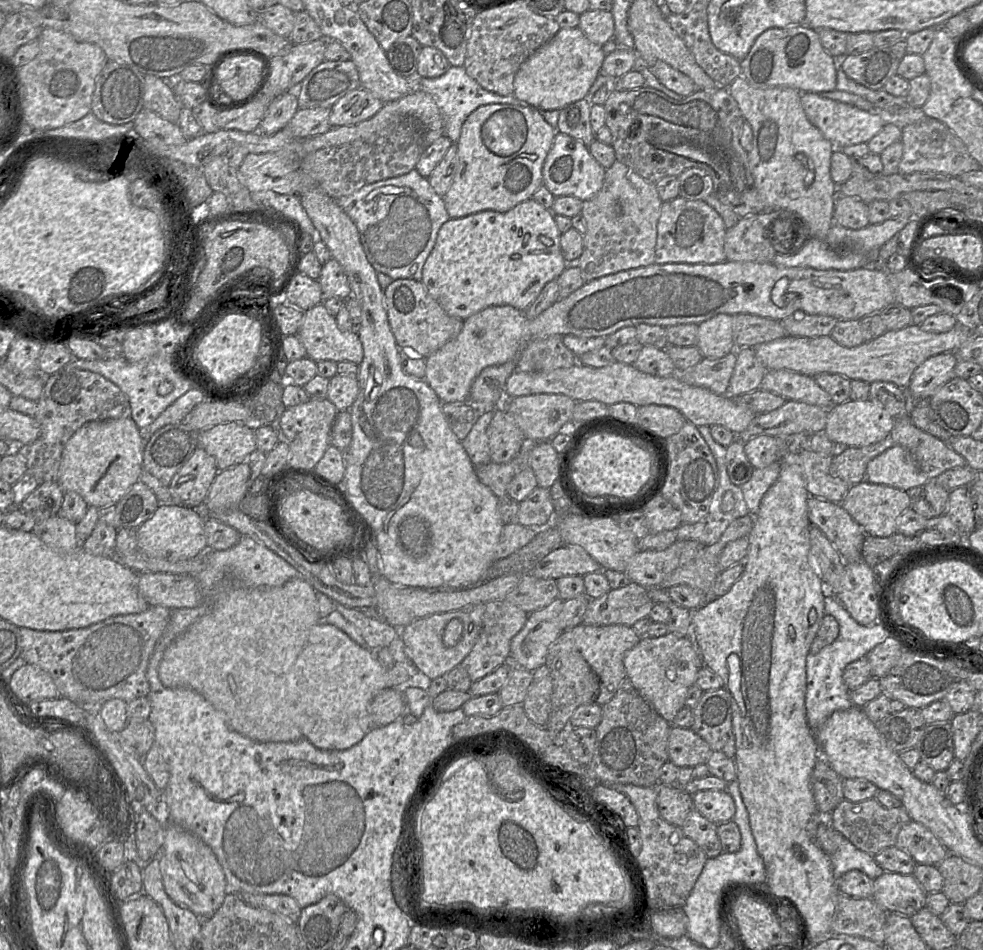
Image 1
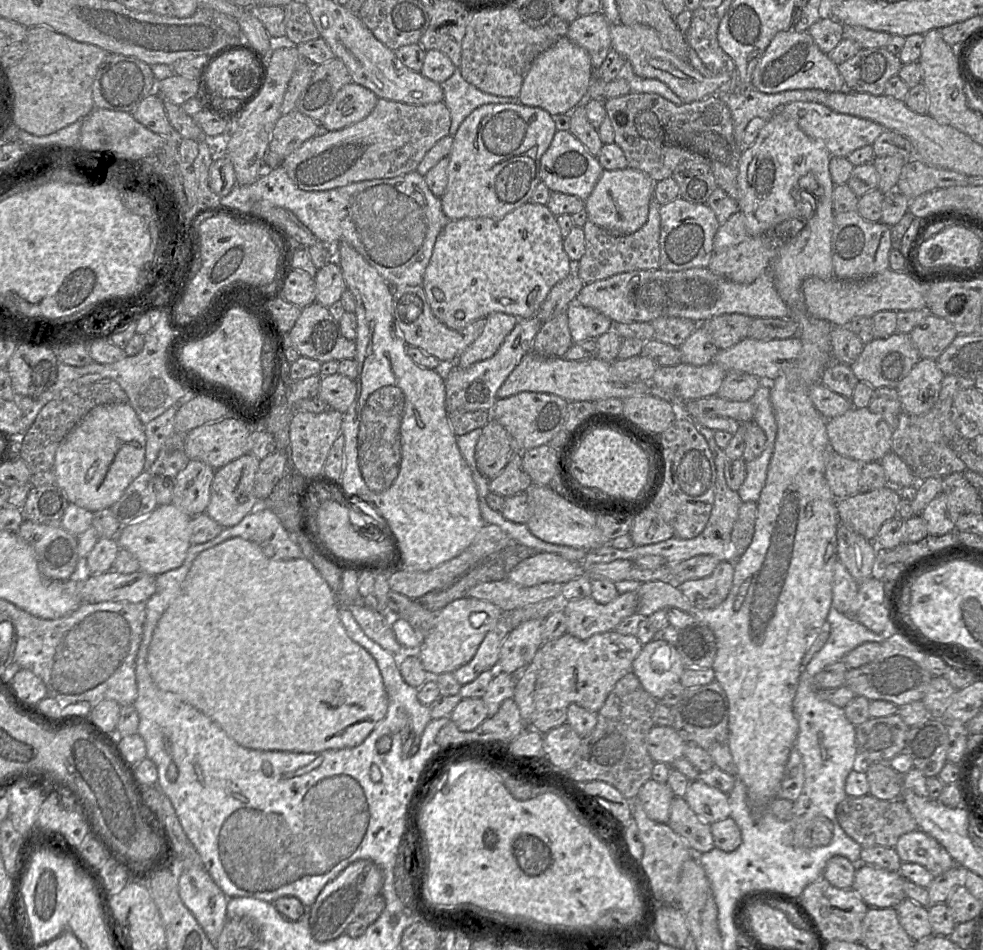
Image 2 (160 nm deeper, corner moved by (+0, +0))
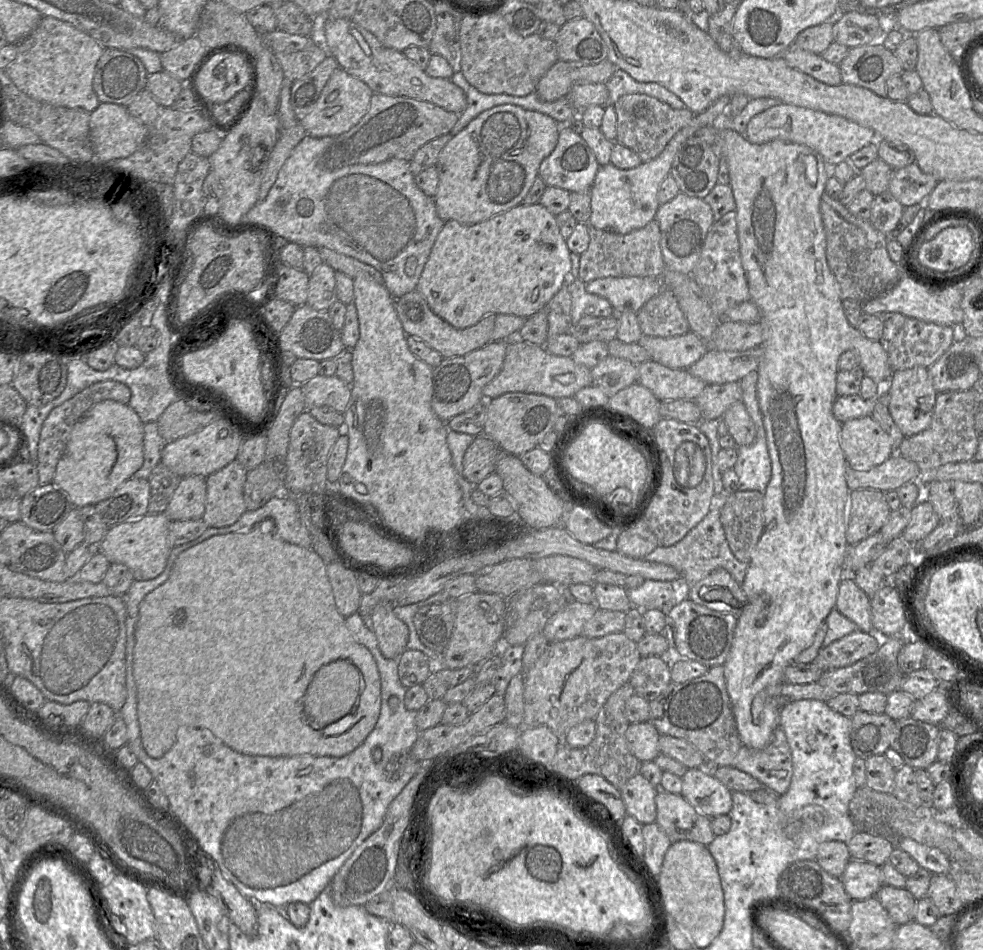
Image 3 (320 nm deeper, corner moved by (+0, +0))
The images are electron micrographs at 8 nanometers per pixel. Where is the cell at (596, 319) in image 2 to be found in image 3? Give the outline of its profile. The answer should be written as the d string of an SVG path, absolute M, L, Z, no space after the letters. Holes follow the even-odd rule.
M568 278L568 290L572 297L572 327L586 317L610 317L615 314L611 303L598 295L588 293L580 278Z

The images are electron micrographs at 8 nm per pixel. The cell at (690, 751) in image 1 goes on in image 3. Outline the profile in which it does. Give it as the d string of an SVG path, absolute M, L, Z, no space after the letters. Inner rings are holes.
M649 721L629 724L625 736L630 752L641 762L653 761L660 755L660 733Z

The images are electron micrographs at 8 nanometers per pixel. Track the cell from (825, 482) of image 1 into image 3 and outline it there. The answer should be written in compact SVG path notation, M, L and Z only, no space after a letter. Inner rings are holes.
M893 454L882 464L860 471L851 467L846 470L846 483L850 491L856 489L877 489L882 492L897 490L910 481L919 481L921 471L918 465L900 454Z

